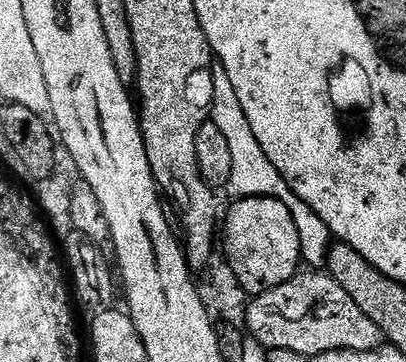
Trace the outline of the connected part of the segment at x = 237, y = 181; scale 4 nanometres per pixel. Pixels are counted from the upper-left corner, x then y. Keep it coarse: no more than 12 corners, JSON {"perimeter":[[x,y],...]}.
{"perimeter":[[214,65],[209,120],[232,150],[231,198],[292,211],[303,262],[325,266],[330,230],[272,167],[228,71]]}

